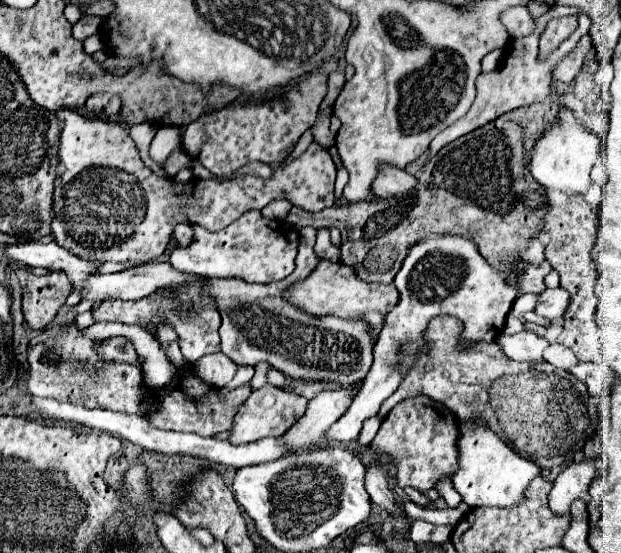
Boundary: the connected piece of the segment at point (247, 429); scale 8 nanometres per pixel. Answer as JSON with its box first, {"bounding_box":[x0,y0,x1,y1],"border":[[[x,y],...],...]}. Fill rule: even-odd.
{"bounding_box":[230,384,308,444],"border":[[[264,384],[260,390],[254,390],[248,400],[238,408],[234,420],[232,420],[232,428],[230,428],[230,444],[250,444],[254,440],[262,440],[268,436],[282,436],[292,424],[296,424],[298,418],[304,416],[306,412],[306,404],[308,400],[304,396],[298,394],[290,394],[284,392],[280,388],[274,388],[272,384]]]}

